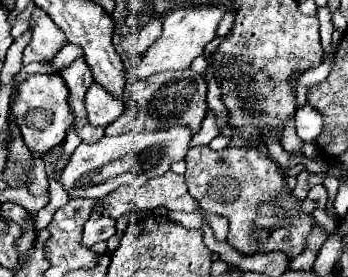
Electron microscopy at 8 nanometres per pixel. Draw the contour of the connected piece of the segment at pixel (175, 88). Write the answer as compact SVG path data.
M191 68L179 70L179 72L163 72L149 76L147 80L137 80L133 84L127 84L127 112L119 116L113 124L105 128L107 136L115 136L121 132L129 132L131 128L171 128L175 124L187 124L193 128L193 134L199 132L201 122L207 112L207 82L201 74L197 74Z

